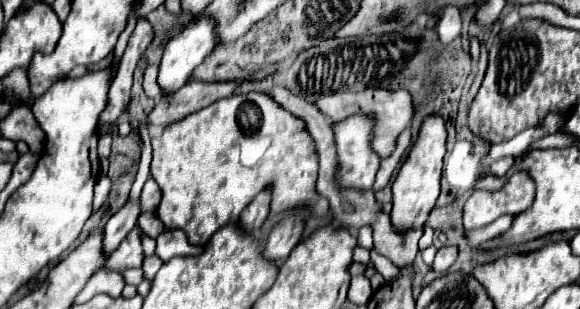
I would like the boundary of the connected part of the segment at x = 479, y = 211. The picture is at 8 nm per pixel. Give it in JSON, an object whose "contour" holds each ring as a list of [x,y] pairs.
{"contour":[[[513,174],[501,190],[477,190],[463,206],[463,228],[481,228],[503,214],[521,214],[533,204],[533,182],[529,176]]]}

